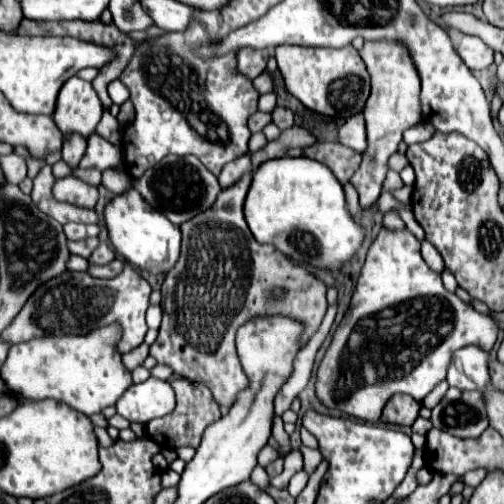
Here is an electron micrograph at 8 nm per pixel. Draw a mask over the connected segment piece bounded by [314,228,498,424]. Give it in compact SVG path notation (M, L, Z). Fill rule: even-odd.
M382 228L368 248L350 308L338 324L316 372L316 398L326 408L336 408L348 416L376 424L380 420L382 408L394 394L408 394L414 400L426 398L426 394L446 378L450 358L458 348L476 344L484 350L492 350L496 336L498 324L492 316L476 312L456 294L444 290L440 274L430 270L422 260L420 242L410 230Z

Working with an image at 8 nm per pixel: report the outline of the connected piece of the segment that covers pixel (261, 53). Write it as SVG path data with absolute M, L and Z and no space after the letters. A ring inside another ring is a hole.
M242 48L242 50L238 52L238 70L240 70L242 74L246 74L248 78L254 80L256 76L260 76L260 74L266 70L268 58L270 58L268 48L264 48L264 50Z

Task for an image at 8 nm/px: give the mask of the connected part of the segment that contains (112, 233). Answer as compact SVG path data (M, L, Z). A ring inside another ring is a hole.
M134 188L114 196L104 206L104 222L108 228L110 244L124 260L152 274L166 274L166 270L176 264L180 254L180 228L168 222L160 212L156 212Z

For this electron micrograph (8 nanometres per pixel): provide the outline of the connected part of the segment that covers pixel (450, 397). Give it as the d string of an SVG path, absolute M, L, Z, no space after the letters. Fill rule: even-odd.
M448 388L446 396L440 400L440 404L432 410L432 424L452 436L458 436L458 438L478 438L486 428L488 428L488 414L486 414L486 400L484 396L478 392L478 390L458 390L458 388Z

